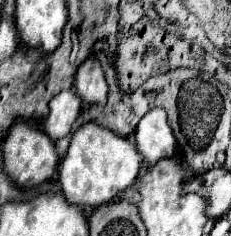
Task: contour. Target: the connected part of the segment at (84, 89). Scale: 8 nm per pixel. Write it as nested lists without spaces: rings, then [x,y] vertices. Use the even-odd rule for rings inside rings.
[[[95,57],[85,59],[75,75],[75,89],[85,105],[105,105],[107,103],[107,83],[101,63]]]

